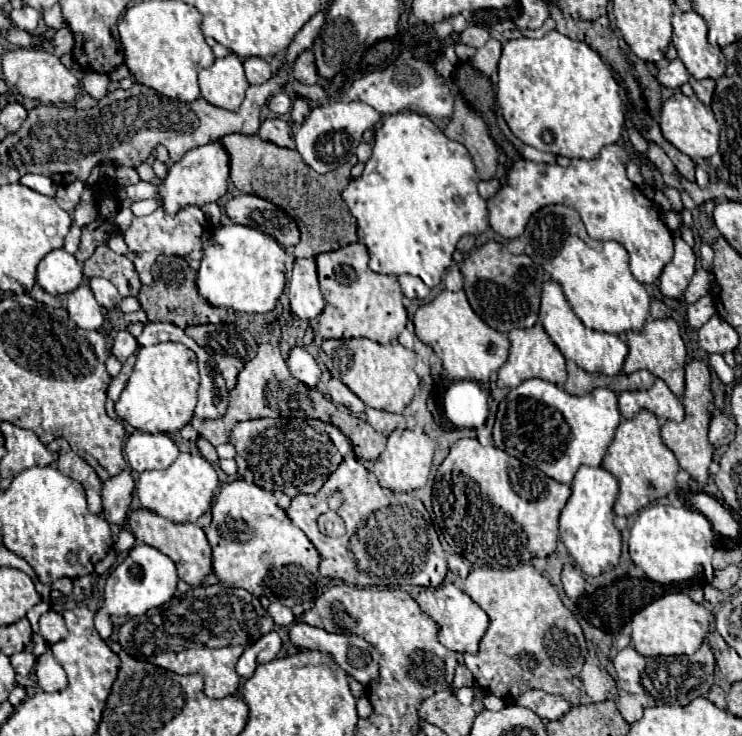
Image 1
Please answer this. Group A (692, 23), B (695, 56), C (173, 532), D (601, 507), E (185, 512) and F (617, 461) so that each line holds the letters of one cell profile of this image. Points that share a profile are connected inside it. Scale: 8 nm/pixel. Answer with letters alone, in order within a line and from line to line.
A B
C
D
E
F

